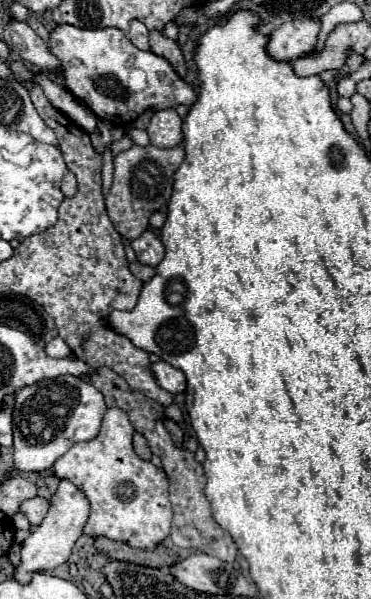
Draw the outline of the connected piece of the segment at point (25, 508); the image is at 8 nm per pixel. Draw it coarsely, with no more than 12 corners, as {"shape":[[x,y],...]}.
{"shape":[[44,497],[26,499],[20,511],[32,525],[40,525],[50,509]]}

